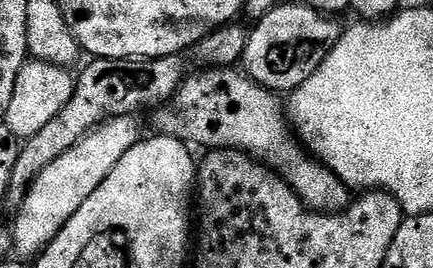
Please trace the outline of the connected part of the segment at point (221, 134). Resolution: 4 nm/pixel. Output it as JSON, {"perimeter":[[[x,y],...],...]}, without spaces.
{"perimeter":[[[209,67],[191,73],[182,82],[168,110],[157,113],[156,130],[196,148],[237,149],[250,153],[277,170],[310,209],[318,213],[342,213],[352,201],[350,188],[305,152],[294,137],[285,105],[277,98],[275,93],[256,85],[235,67]]]}

